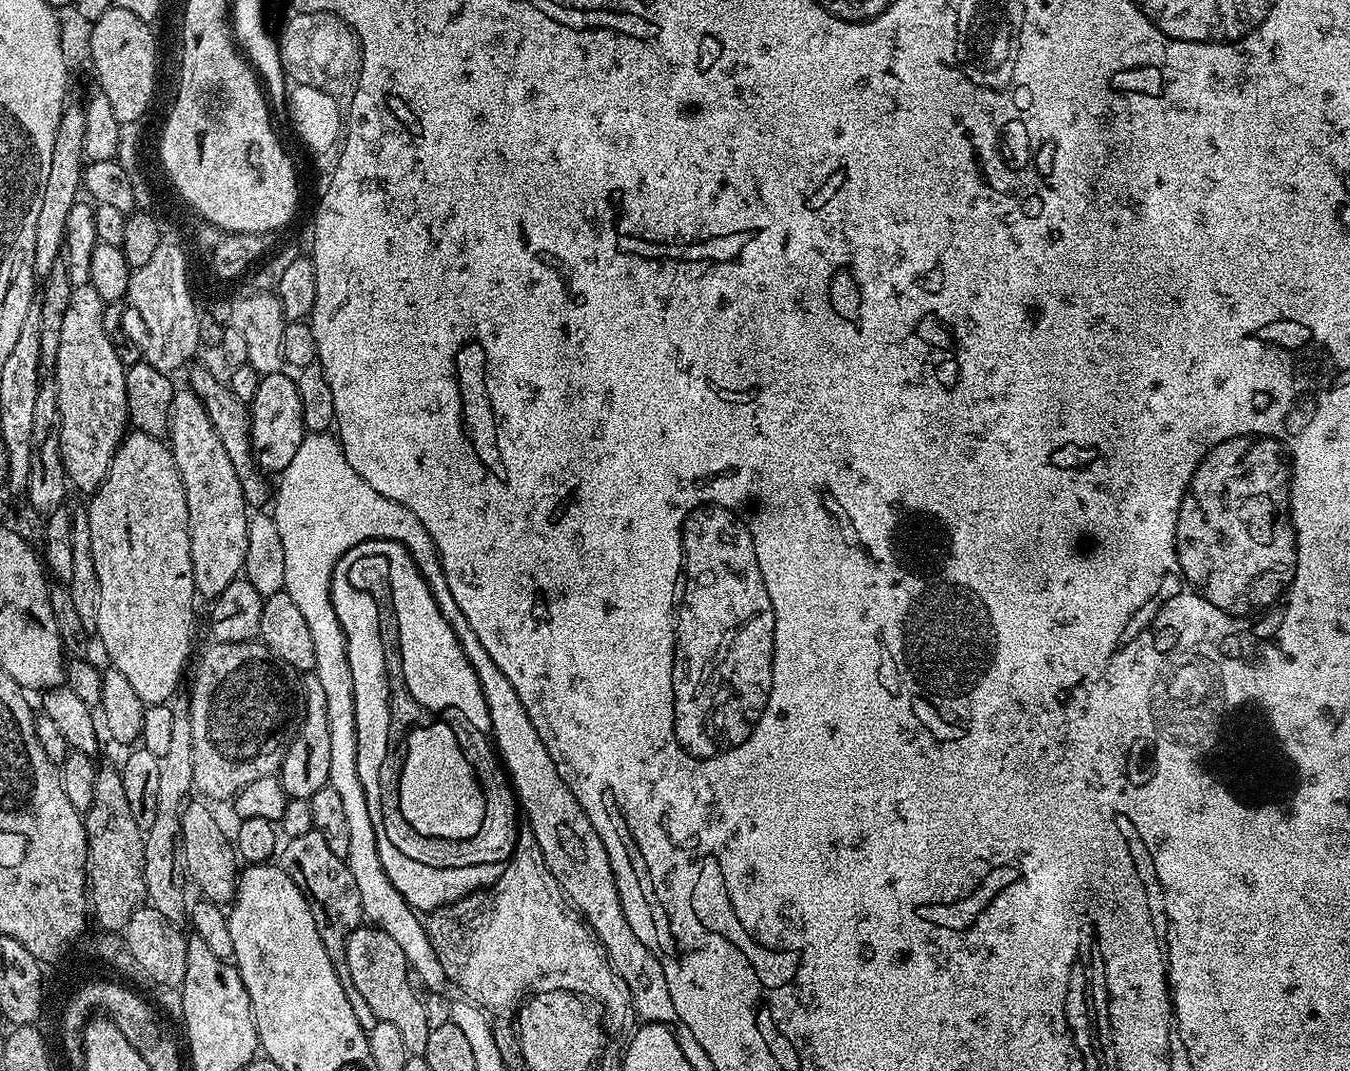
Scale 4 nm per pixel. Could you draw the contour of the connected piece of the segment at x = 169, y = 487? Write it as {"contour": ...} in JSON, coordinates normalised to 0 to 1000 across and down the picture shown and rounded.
{"contour":[[[96,402],[93,406],[86,427],[80,436],[79,446],[73,456],[67,460],[67,469],[64,468],[65,486],[67,487],[67,506],[68,507],[68,520],[70,532],[73,536],[73,573],[71,574],[70,593],[74,593],[74,601],[81,613],[82,623],[90,626],[90,630],[99,641],[102,652],[105,652],[107,658],[124,657],[131,649],[133,630],[139,620],[139,612],[142,609],[142,567],[147,561],[145,544],[144,543],[144,525],[141,521],[141,495],[139,494],[139,473],[138,472],[138,458],[135,454],[135,446],[132,443],[132,435],[127,427],[127,419],[119,408],[112,407],[107,403]]]}

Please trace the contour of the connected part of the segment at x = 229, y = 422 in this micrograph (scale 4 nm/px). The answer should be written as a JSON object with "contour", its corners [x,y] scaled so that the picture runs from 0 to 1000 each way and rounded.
{"contour":[[[145,344],[142,347],[141,356],[142,367],[151,374],[153,385],[156,394],[159,398],[159,405],[164,409],[164,416],[167,419],[167,425],[170,427],[170,432],[173,434],[173,443],[176,443],[176,450],[179,454],[181,468],[184,475],[193,476],[196,470],[200,467],[199,445],[196,444],[192,433],[190,432],[190,425],[187,423],[187,387],[184,378],[173,372],[173,368],[169,363],[168,358],[160,356],[160,351],[154,344]]]}

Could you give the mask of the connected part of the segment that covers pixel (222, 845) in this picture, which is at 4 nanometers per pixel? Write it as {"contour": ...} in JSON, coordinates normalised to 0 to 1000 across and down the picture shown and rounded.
{"contour":[[[148,745],[144,747],[137,750],[136,757],[133,760],[133,787],[139,817],[141,824],[143,822],[148,828],[147,836],[150,839],[164,846],[171,845],[175,839],[176,796],[170,778],[169,781],[166,778],[166,773],[160,767],[159,760],[153,754],[155,752]]]}

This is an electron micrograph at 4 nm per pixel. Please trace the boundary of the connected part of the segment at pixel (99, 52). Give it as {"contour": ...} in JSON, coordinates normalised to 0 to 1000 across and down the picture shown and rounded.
{"contour":[[[83,7],[76,13],[68,23],[68,35],[65,41],[68,44],[68,52],[74,64],[71,67],[71,75],[73,85],[81,92],[81,103],[84,103],[84,110],[90,117],[95,114],[106,113],[107,104],[116,86],[116,34],[113,31],[113,23],[110,20],[102,17],[102,13],[98,13],[96,9],[90,9]]]}

